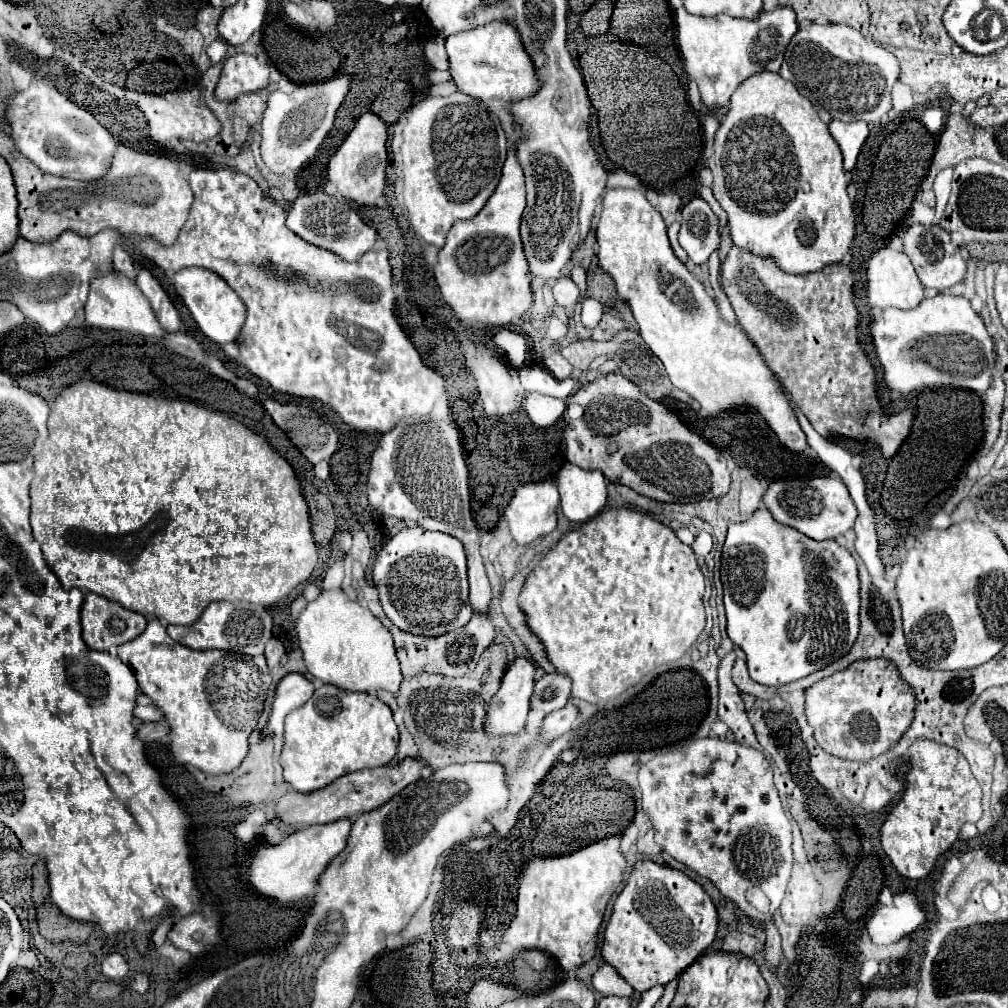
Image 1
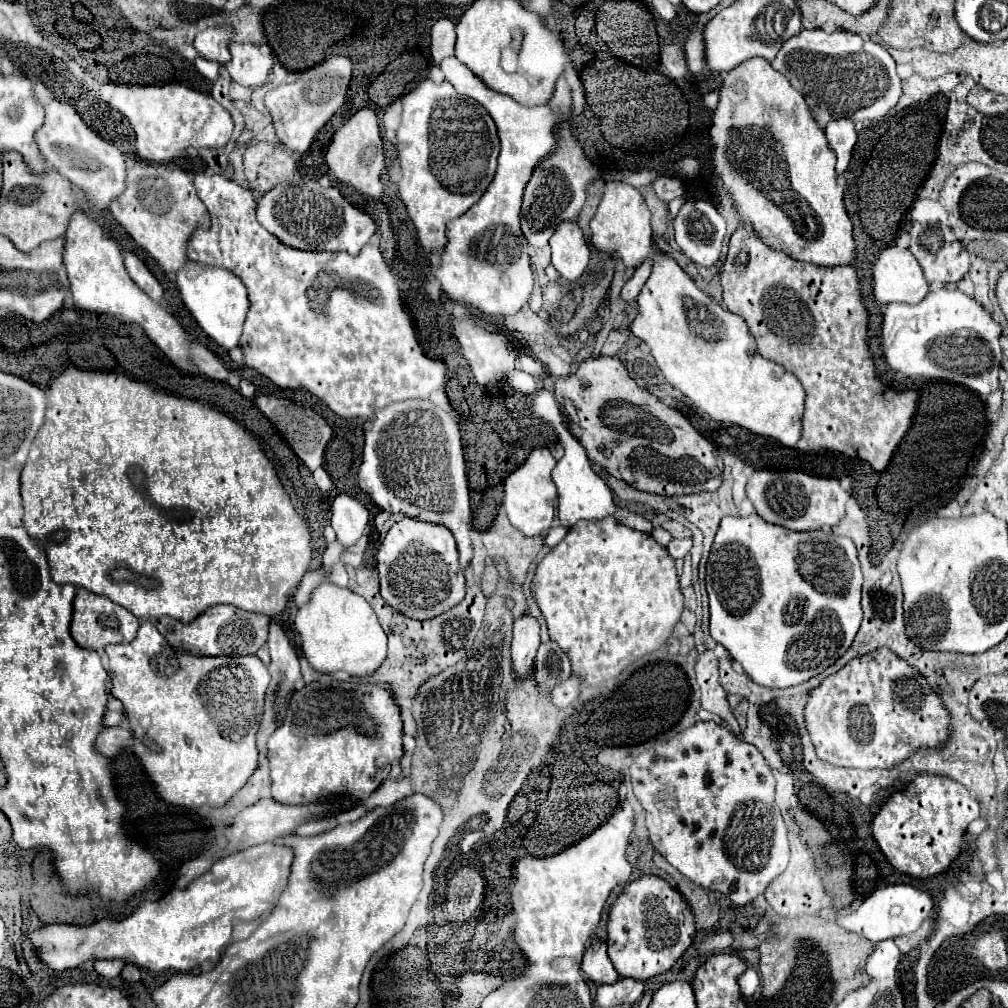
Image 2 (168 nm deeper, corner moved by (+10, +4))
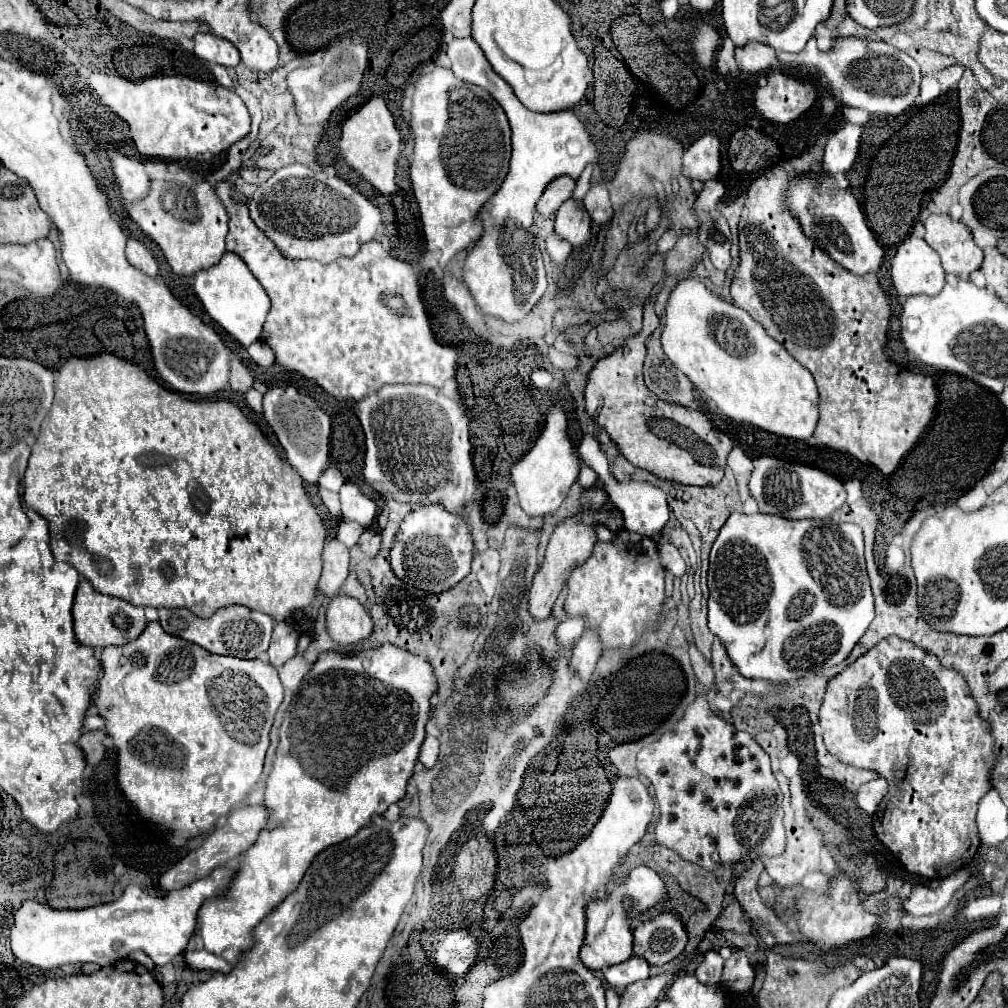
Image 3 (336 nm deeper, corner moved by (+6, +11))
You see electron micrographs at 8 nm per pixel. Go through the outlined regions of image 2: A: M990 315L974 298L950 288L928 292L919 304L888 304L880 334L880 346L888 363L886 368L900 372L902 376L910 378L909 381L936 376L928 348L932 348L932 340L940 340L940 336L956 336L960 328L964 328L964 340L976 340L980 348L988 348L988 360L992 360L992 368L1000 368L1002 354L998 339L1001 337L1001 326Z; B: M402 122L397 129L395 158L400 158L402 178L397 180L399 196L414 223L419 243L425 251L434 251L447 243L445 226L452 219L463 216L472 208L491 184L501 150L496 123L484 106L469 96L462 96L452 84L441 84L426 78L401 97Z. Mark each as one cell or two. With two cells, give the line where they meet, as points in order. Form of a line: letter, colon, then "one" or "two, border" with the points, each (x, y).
A: one
B: one

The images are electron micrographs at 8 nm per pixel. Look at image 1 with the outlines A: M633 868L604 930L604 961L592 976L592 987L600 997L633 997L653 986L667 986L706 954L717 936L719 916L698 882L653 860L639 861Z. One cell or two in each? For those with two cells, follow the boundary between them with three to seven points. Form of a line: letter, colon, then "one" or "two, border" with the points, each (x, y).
A: two, border (604, 961), (609, 963), (618, 972), (636, 995)

